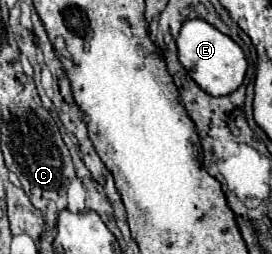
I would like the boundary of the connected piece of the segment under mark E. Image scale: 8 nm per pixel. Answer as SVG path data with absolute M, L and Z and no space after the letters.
M191 19L181 27L181 33L177 37L177 51L179 51L179 61L185 67L185 71L191 75L191 79L205 93L213 97L231 95L245 77L247 59L243 49L233 39L229 39L227 35L223 35L203 19Z

